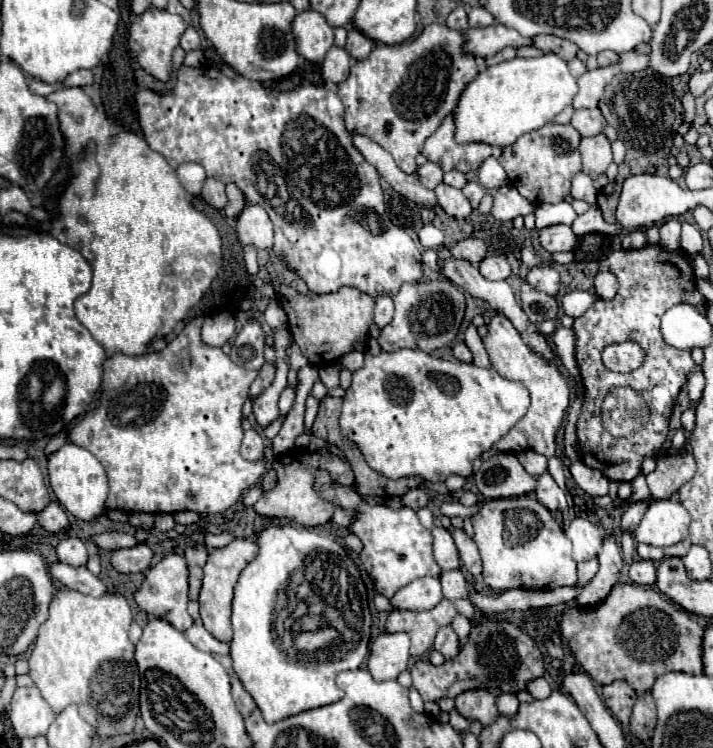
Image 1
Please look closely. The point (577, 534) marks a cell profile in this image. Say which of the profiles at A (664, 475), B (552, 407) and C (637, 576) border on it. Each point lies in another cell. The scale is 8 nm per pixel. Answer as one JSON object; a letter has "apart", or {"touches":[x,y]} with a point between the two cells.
{"A":"apart","B":"apart","C":"apart"}

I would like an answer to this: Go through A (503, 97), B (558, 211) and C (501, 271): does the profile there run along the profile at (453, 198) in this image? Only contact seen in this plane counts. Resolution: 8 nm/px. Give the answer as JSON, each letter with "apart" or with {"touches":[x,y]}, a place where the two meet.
{"A":"apart","B":"apart","C":"apart"}

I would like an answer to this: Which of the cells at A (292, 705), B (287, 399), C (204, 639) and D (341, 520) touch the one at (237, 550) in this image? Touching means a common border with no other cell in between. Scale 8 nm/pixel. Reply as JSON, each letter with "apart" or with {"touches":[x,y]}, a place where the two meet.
{"A":{"touches":[233,592]},"B":"apart","C":{"touches":[212,634]},"D":"apart"}

